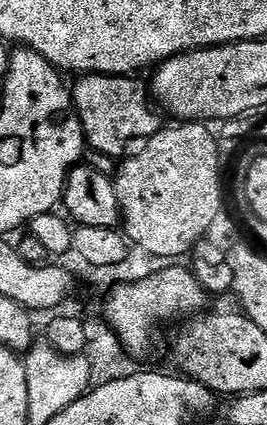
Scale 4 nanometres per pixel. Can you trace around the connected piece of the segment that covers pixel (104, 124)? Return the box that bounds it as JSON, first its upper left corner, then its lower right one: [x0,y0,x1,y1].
[72,73,163,159]

